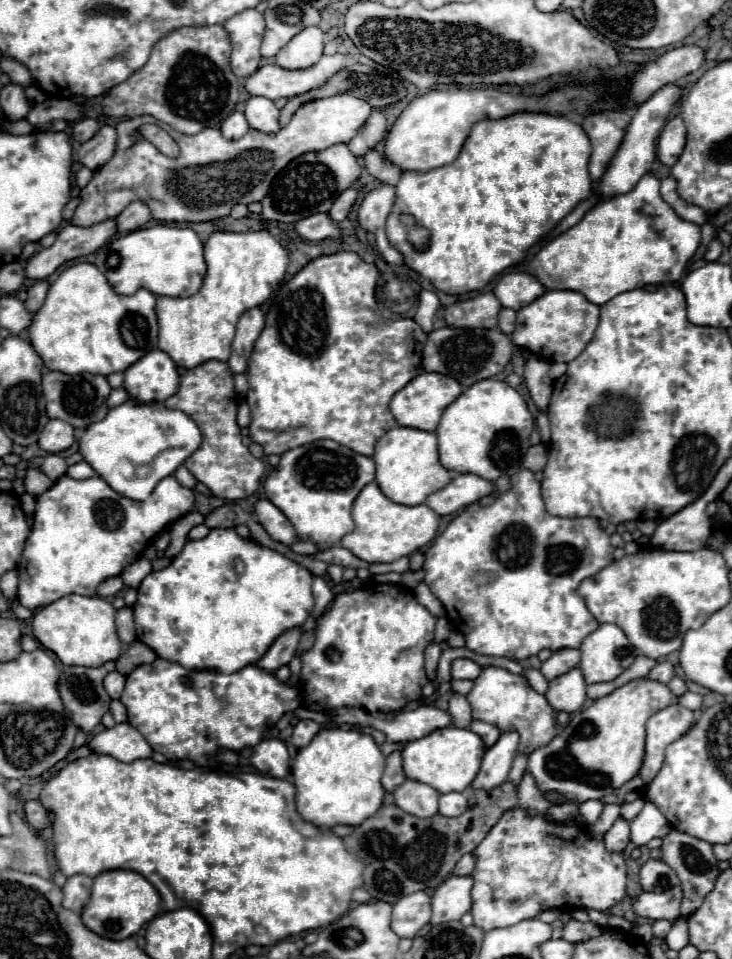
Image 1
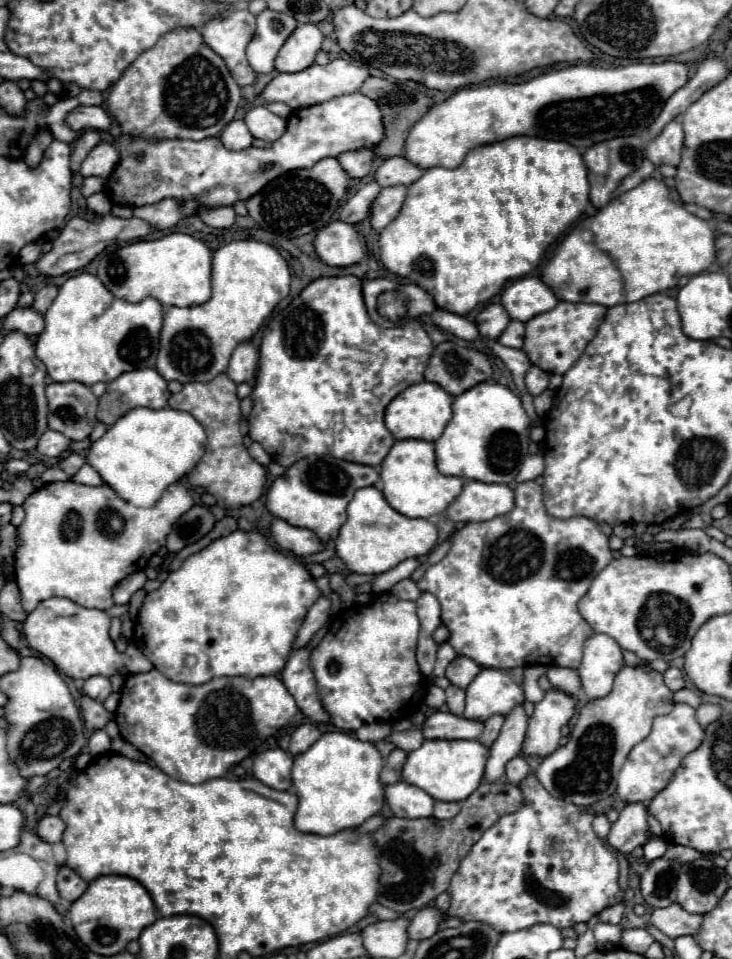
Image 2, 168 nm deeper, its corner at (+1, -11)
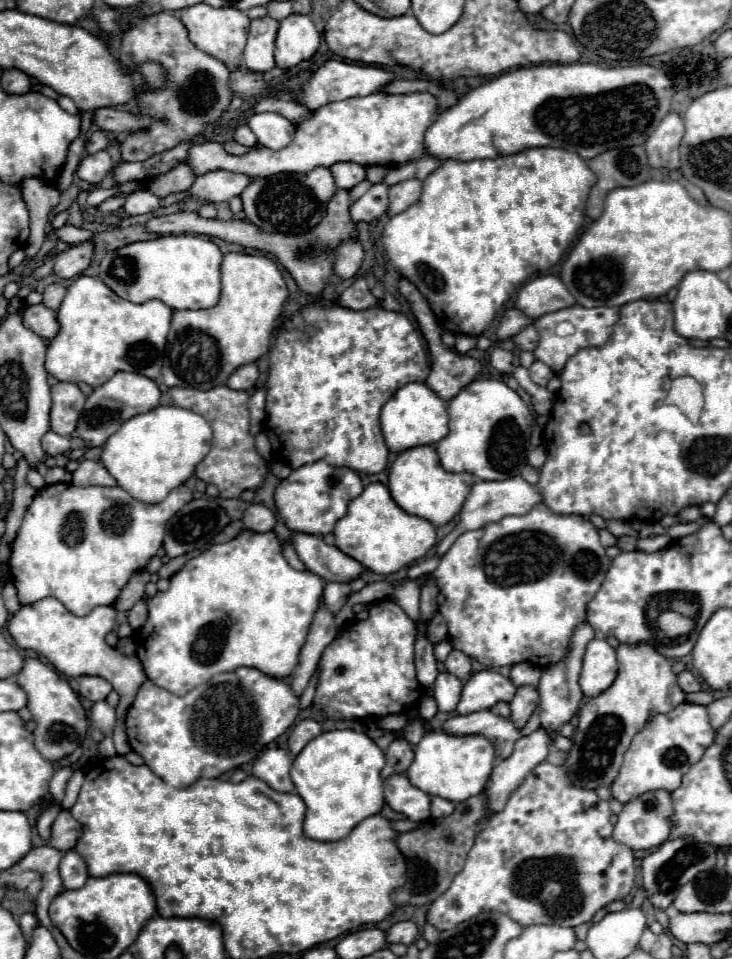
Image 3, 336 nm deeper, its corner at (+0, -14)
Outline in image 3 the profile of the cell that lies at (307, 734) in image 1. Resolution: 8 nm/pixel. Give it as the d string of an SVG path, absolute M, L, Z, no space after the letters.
M302 720L294 726L294 730L290 732L290 738L288 738L288 748L290 752L296 756L312 738L320 736L322 734L322 728L316 720Z

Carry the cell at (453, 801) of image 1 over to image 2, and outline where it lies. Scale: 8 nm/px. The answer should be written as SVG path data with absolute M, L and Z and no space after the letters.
M435 801L435 809L433 809L433 817L437 819L453 819L459 813L459 803L443 803L443 801Z

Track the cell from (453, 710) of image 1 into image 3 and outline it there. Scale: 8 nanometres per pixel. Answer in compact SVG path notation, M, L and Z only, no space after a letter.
M448 672L438 674L434 682L434 698L438 702L438 710L454 712L460 696L462 696L462 682Z

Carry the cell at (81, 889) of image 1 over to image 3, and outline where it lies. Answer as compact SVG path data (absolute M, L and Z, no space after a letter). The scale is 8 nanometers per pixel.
M68 850L60 862L60 876L62 876L62 886L64 890L78 890L86 884L88 870L84 860L76 850Z

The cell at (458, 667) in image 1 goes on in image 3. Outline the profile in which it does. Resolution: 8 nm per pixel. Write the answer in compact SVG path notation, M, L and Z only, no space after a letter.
M452 650L444 662L446 670L452 674L452 676L458 676L462 682L466 682L472 674L472 666L470 666L470 658L464 654L464 652L458 652L458 650Z

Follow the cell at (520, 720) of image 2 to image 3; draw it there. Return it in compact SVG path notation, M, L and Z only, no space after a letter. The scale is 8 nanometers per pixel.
M528 686L518 688L514 700L510 702L510 710L512 710L510 720L514 722L516 728L524 728L526 726L526 722L530 720L534 708L538 706L538 702L540 702L538 700L538 690L528 688Z

